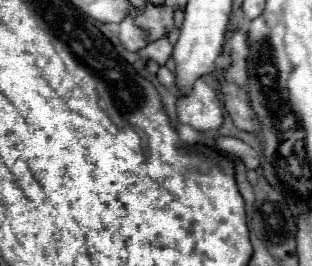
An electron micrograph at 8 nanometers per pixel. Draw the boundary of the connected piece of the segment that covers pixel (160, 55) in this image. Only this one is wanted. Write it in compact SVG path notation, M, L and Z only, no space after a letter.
M163 36L163 38L151 42L149 46L145 46L143 50L139 50L139 54L143 56L143 60L153 58L153 60L157 60L159 64L165 64L167 58L171 56L171 52L173 52L173 46L171 46L171 42L167 40L167 36Z

